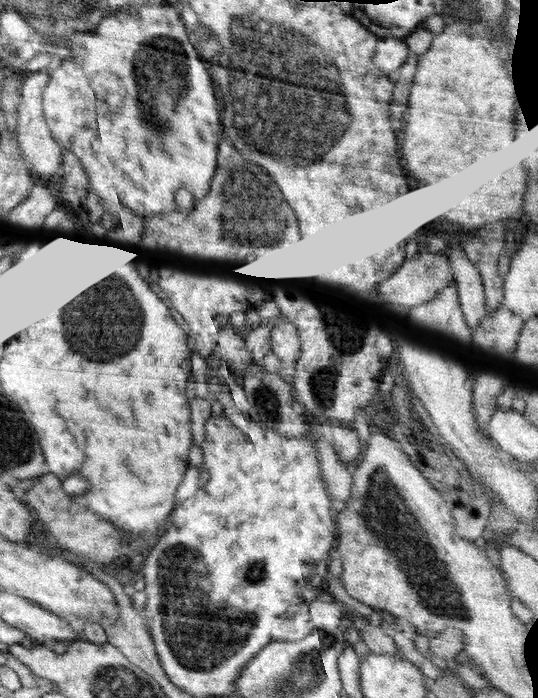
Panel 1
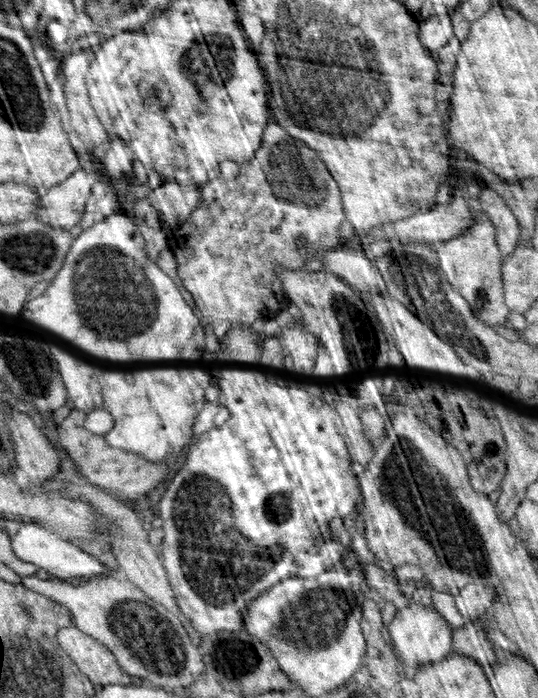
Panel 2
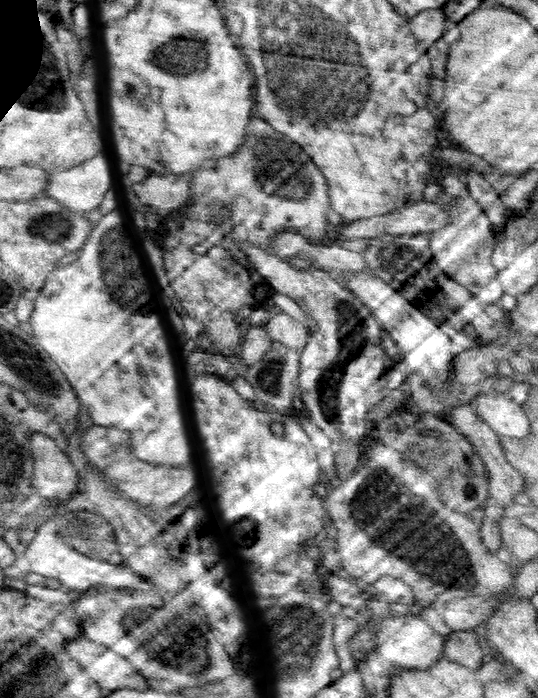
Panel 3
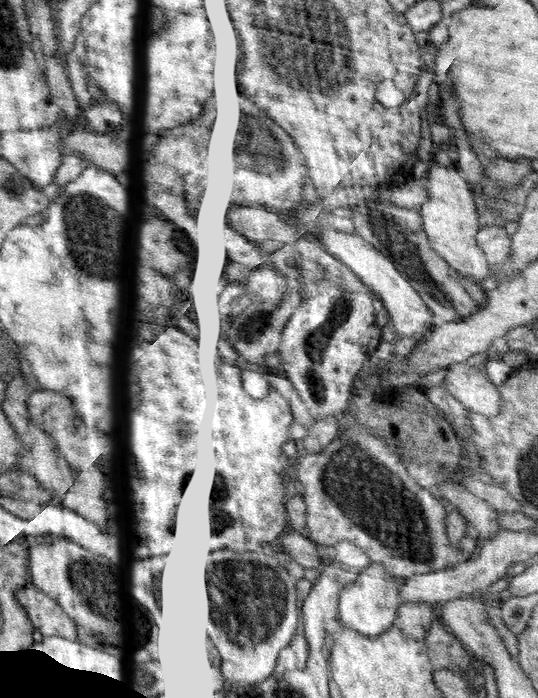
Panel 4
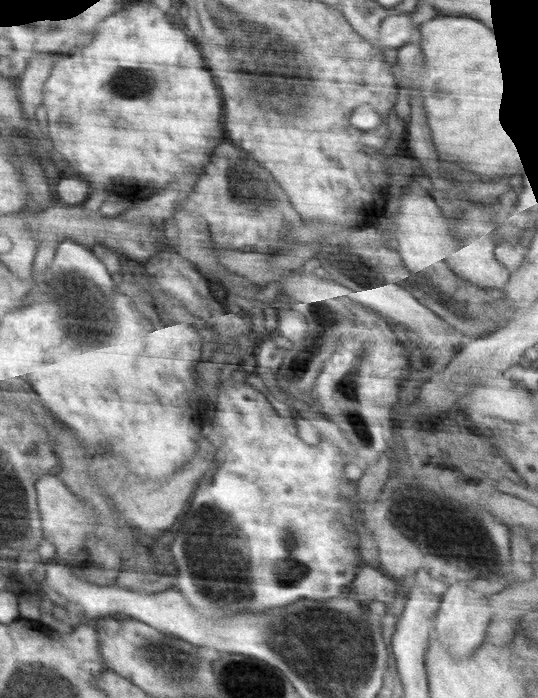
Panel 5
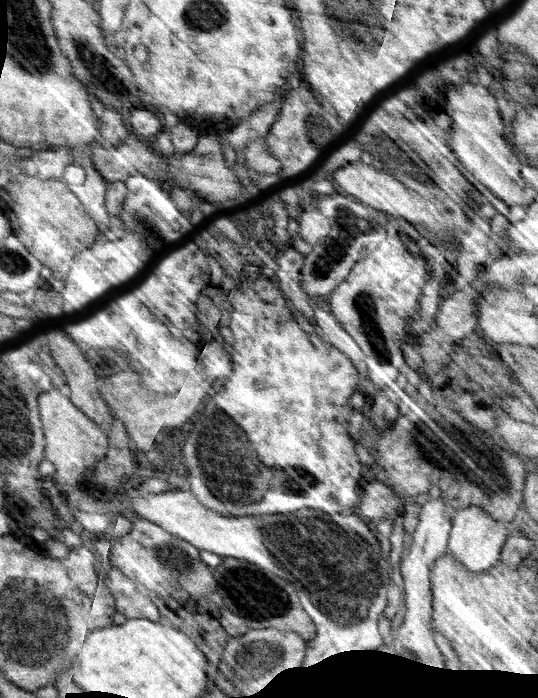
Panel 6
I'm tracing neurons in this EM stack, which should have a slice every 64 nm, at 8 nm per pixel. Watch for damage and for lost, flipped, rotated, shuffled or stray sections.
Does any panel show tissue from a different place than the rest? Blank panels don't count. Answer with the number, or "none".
none

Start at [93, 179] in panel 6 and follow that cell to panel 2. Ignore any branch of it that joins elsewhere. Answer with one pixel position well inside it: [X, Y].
[63, 207]

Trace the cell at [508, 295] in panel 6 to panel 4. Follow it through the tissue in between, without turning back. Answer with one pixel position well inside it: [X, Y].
[471, 388]

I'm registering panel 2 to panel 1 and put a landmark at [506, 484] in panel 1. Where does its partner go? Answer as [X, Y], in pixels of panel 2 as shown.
[526, 438]

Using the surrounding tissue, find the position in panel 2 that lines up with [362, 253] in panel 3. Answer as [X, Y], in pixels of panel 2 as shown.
[368, 260]

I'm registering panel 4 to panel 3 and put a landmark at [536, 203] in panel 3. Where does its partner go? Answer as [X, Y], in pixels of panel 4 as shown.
[525, 188]

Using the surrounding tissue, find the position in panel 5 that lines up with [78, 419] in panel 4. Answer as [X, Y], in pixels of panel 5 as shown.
[127, 479]

